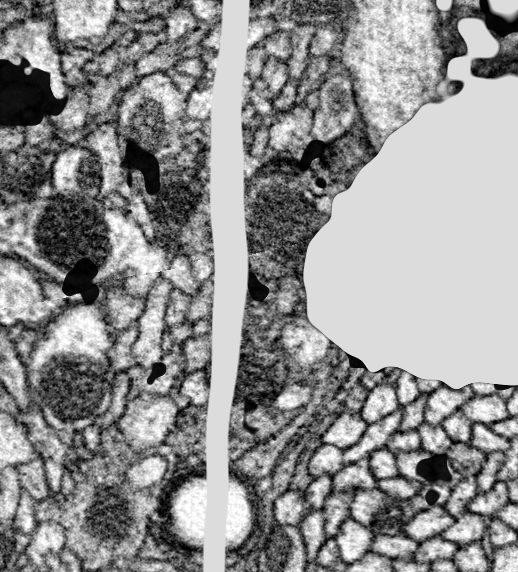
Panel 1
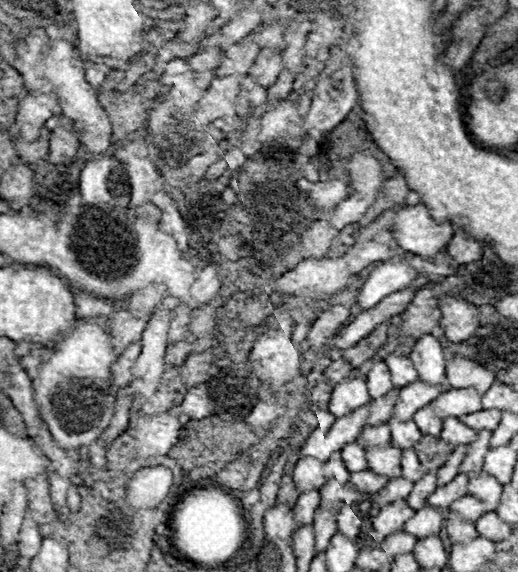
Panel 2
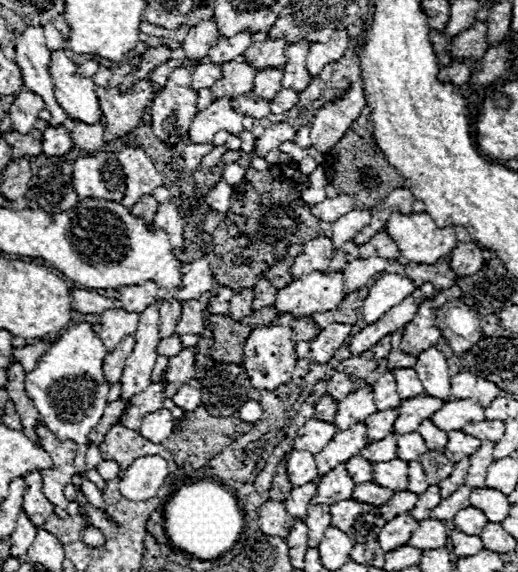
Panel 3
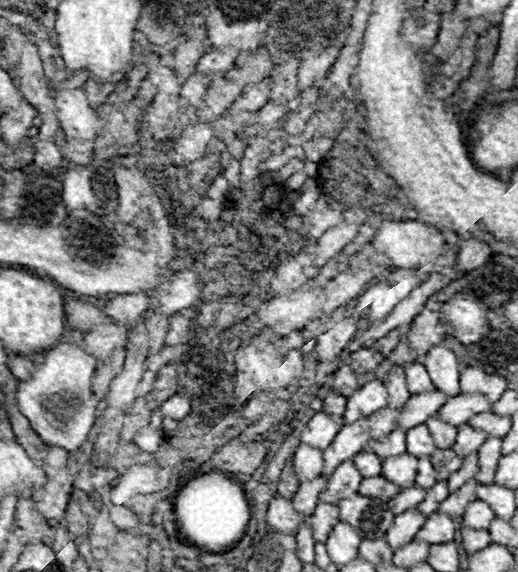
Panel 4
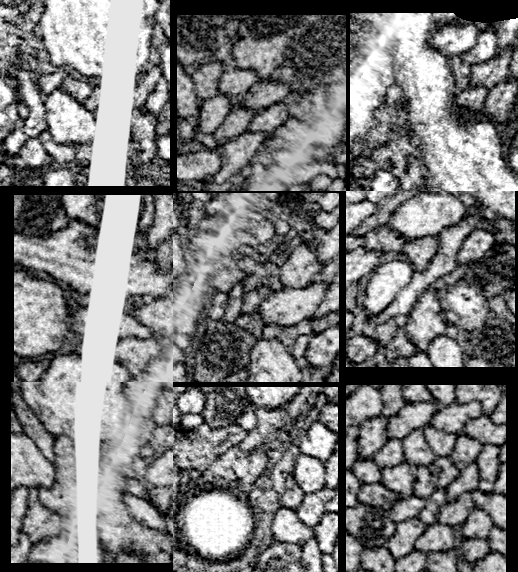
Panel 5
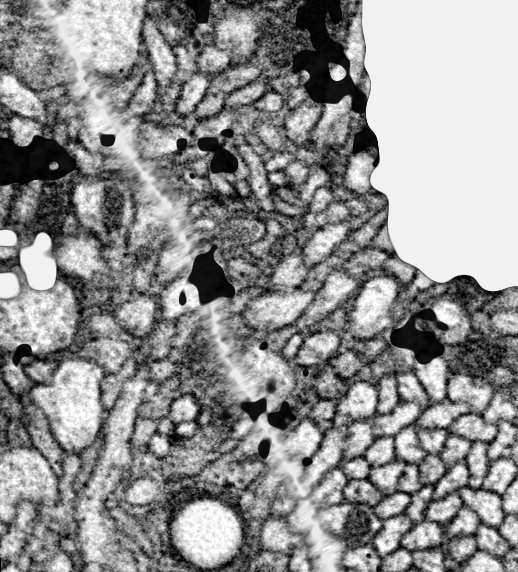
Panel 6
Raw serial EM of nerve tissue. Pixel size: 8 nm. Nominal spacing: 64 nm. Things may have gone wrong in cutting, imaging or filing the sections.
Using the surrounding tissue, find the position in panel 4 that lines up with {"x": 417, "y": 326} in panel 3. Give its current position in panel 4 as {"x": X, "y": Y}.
{"x": 426, "y": 318}

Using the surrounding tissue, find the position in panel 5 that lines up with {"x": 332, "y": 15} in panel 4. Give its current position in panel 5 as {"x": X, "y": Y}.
{"x": 364, "y": 29}

